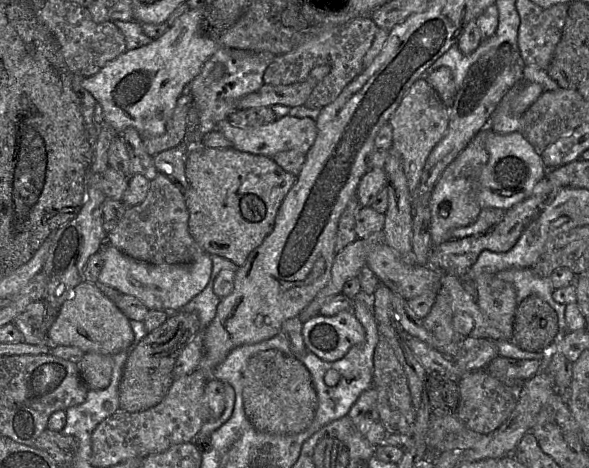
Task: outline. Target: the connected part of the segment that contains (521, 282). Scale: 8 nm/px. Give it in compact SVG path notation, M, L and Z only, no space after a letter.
M531 267L511 268L496 273L498 279L511 283L516 290L517 304L529 295L537 295L546 301L556 312L560 335L566 329L565 306L552 298L553 287L549 278L538 276Z

